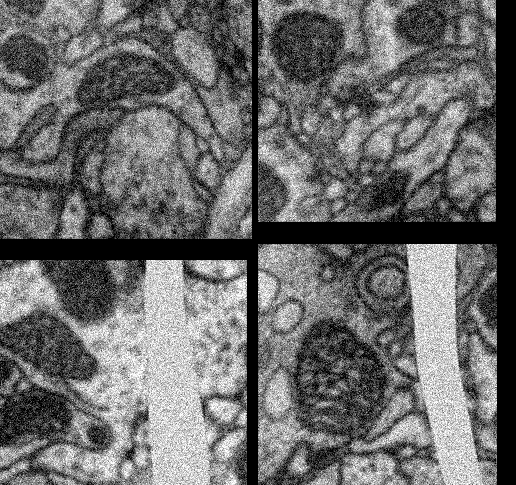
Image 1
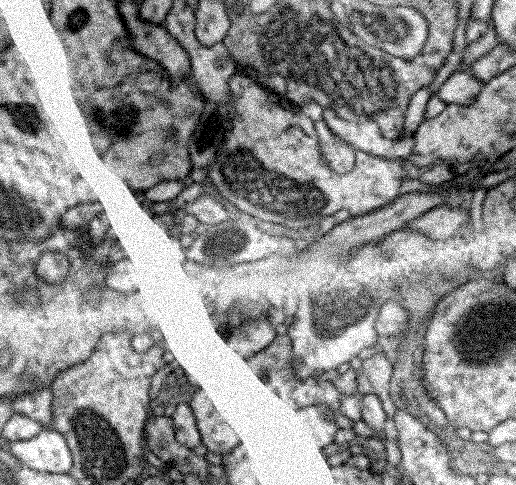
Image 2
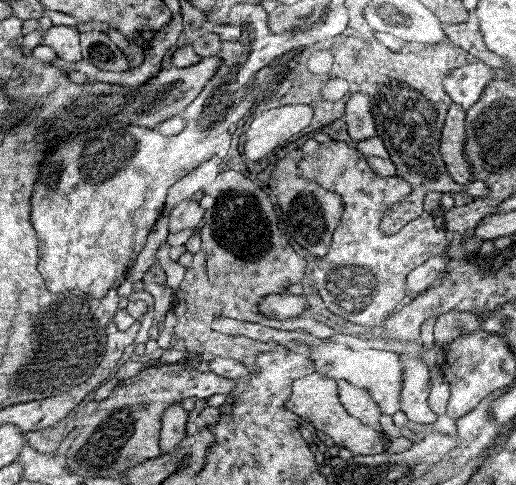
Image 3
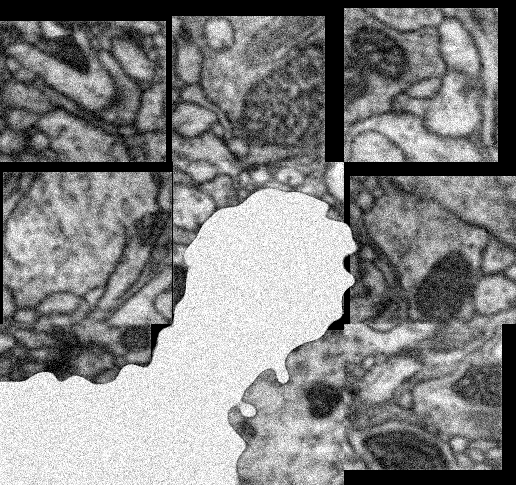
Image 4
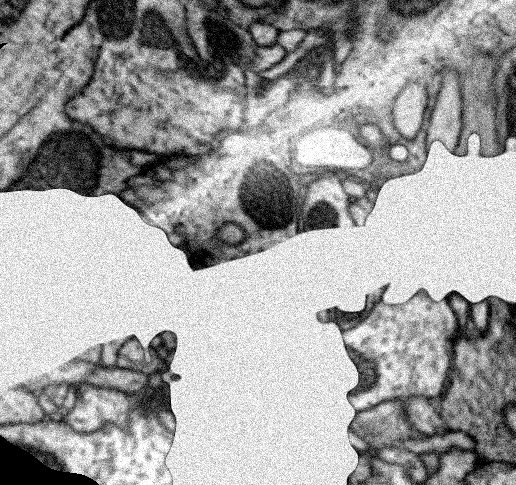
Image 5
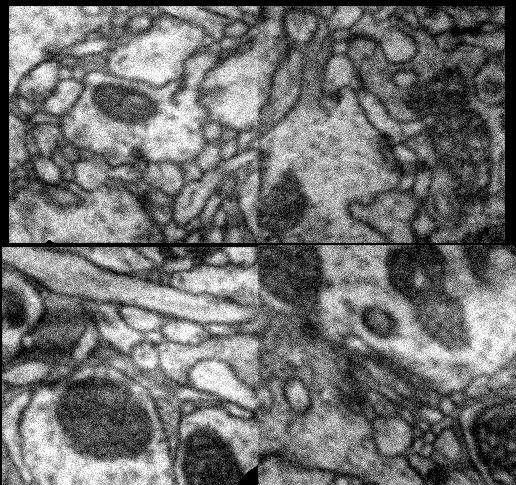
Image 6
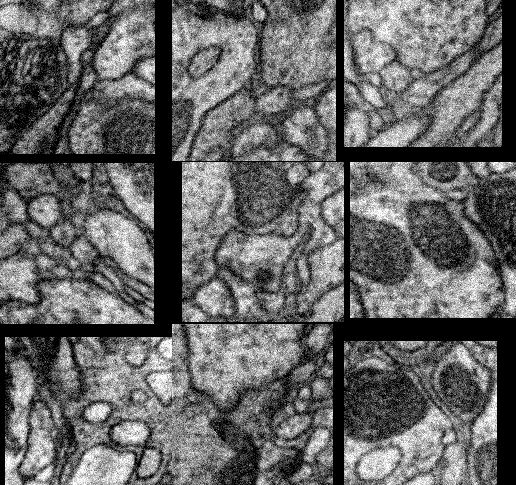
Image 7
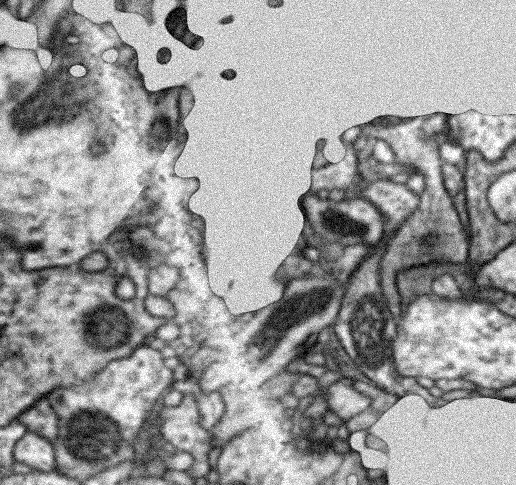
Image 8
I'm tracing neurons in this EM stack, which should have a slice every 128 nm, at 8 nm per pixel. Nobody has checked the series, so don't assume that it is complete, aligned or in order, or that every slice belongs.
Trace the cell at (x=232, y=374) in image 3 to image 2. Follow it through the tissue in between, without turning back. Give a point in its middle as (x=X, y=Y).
(x=374, y=415)

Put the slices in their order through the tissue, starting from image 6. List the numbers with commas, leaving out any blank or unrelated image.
6, 2, 4, 8, 1, 7, 5, 3

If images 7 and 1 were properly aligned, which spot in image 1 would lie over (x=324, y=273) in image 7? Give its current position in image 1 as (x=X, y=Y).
(x=430, y=81)

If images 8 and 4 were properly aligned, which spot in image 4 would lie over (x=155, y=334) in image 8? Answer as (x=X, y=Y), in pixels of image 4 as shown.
(x=374, y=180)

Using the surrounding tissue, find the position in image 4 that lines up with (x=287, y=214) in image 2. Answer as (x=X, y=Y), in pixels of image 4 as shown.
(x=430, y=360)

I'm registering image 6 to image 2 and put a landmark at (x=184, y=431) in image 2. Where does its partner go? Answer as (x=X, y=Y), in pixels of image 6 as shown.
(x=64, y=99)

